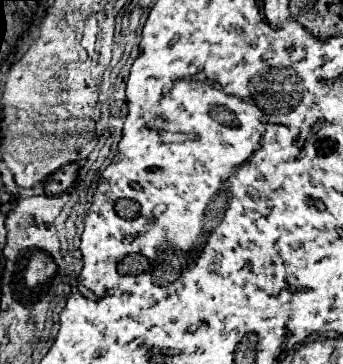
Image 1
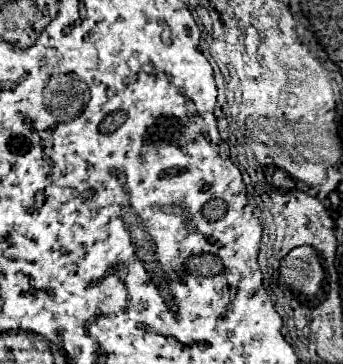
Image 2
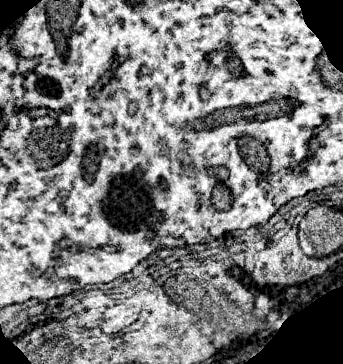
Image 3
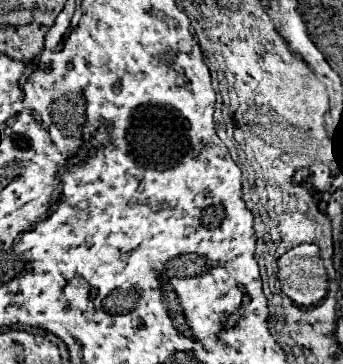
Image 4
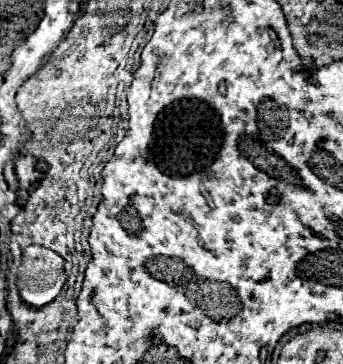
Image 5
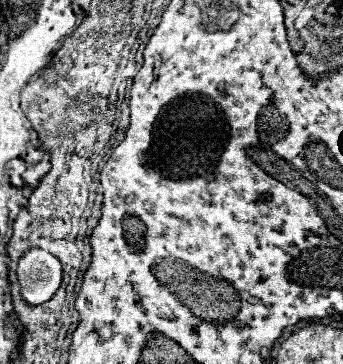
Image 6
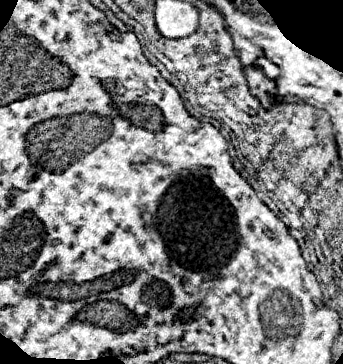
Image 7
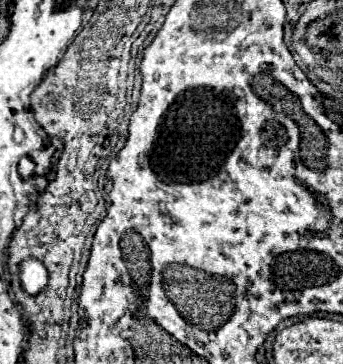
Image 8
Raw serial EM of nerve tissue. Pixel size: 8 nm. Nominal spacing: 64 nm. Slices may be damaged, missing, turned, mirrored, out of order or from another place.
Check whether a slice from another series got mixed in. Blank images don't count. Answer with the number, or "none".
none

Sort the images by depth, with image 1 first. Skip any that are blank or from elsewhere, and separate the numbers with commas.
1, 2, 3, 4, 5, 6, 7, 8

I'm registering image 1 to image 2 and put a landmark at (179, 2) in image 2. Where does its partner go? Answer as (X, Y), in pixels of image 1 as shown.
(163, 2)

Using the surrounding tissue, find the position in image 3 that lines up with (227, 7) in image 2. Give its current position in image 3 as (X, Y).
(67, 333)

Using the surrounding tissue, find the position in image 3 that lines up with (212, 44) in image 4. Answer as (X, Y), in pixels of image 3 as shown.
(87, 299)

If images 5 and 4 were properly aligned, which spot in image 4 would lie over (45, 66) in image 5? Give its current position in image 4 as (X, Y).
(297, 66)

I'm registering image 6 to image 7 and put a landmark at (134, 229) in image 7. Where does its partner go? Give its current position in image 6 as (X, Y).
(232, 185)

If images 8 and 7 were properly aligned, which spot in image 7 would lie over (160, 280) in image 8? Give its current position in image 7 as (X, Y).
(99, 115)

